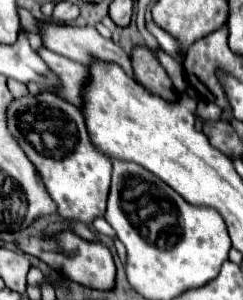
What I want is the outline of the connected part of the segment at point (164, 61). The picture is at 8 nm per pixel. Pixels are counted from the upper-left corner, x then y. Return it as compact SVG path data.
M158 47L157 57L172 80L177 92L183 92L188 86L183 66Z

